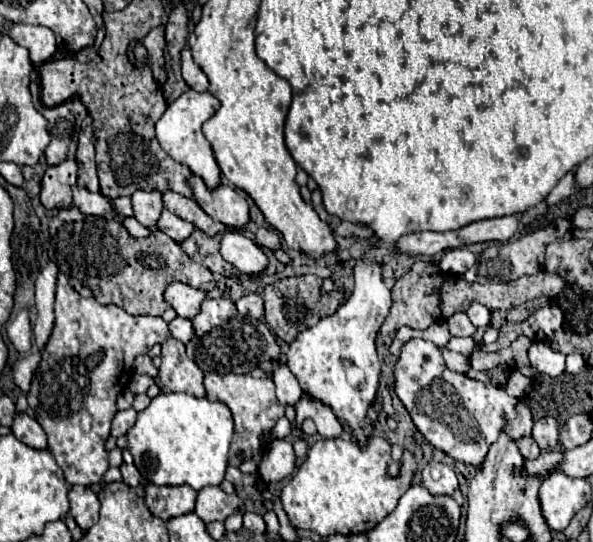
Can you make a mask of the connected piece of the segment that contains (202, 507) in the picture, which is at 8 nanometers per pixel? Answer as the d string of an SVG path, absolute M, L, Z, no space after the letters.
M206 486L198 492L196 500L196 514L202 518L202 522L214 522L214 520L226 520L234 510L242 506L242 498L236 494L226 494L220 486Z

